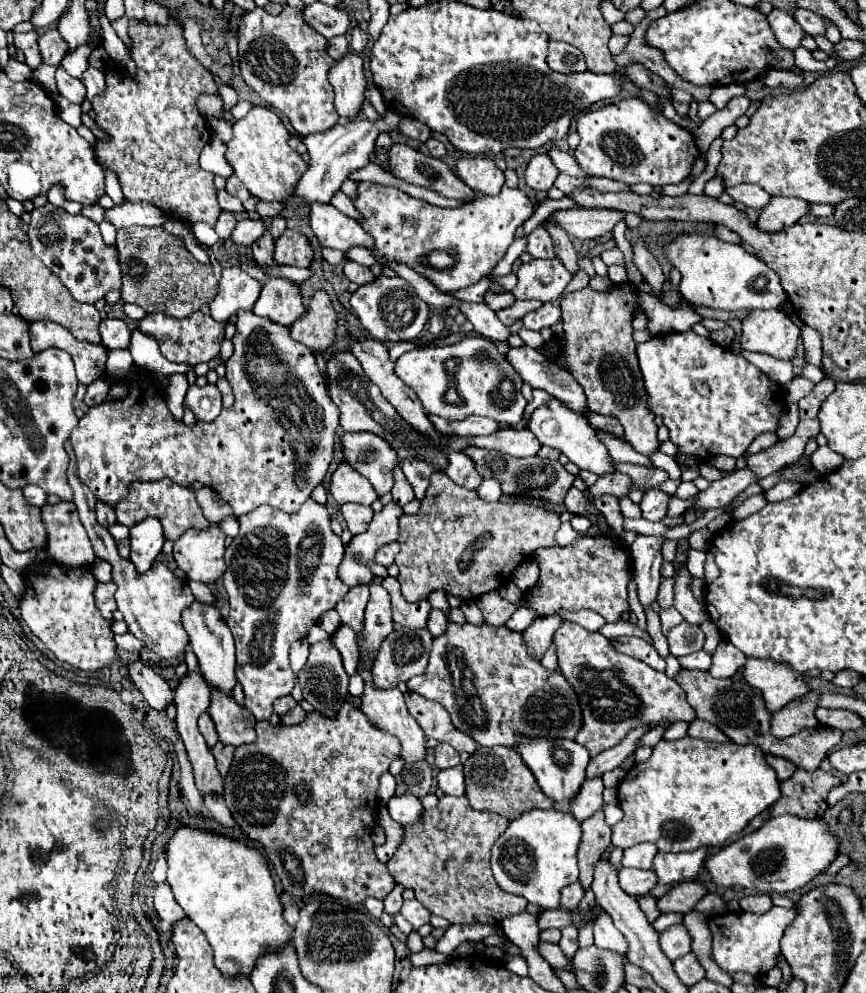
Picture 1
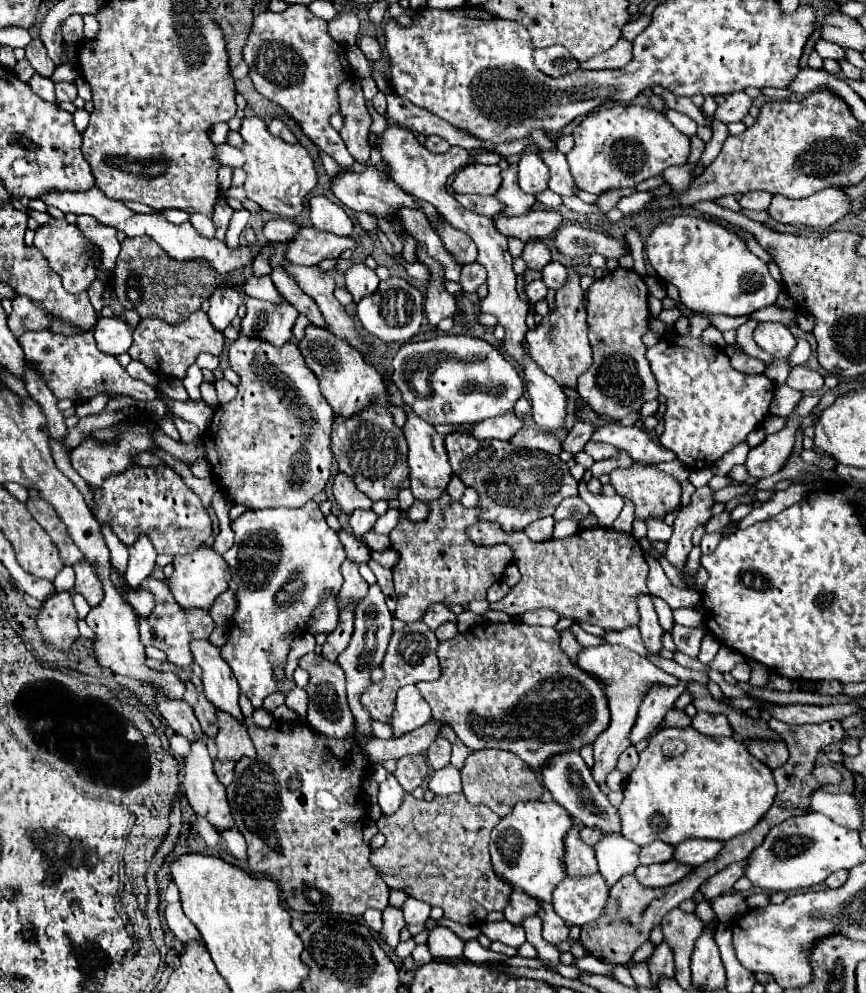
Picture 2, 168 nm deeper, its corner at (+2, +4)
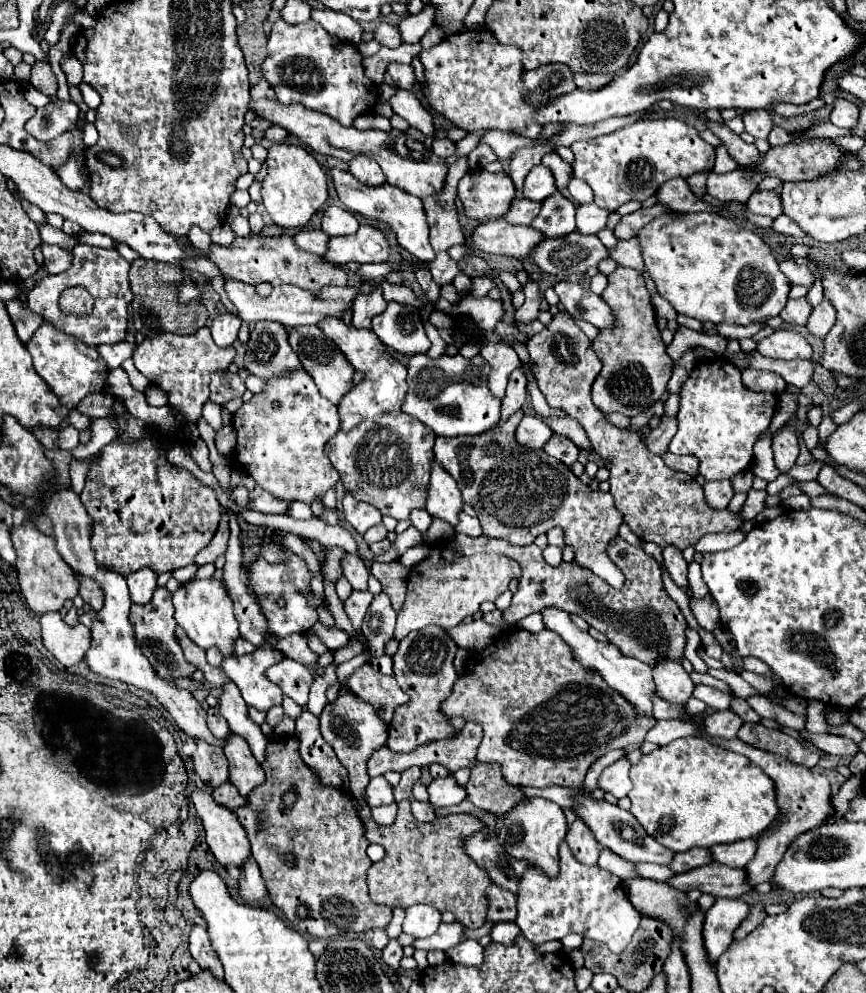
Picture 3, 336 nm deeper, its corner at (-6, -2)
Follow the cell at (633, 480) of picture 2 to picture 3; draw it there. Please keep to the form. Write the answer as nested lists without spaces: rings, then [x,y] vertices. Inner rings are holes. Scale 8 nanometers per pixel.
[[[558,313],[550,325],[530,337],[526,347],[534,363],[532,375],[538,381],[546,403],[552,409],[562,409],[566,415],[576,419],[584,427],[592,449],[600,455],[600,459],[610,463],[608,483],[614,505],[624,515],[626,525],[642,541],[652,541],[660,549],[672,545],[678,551],[684,551],[708,533],[732,533],[742,529],[744,519],[740,513],[708,507],[704,491],[694,477],[670,469],[660,455],[646,449],[638,433],[620,429],[606,421],[604,413],[590,399],[590,389],[602,369],[602,363],[592,349],[592,341],[576,327],[568,313]]]

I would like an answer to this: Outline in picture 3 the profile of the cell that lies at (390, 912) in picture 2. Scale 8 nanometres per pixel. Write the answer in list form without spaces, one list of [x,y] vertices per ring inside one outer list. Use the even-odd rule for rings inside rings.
[[[390,939],[388,947],[382,951],[382,961],[392,967],[392,969],[398,969],[400,967],[400,959],[402,959],[402,947],[396,939]]]

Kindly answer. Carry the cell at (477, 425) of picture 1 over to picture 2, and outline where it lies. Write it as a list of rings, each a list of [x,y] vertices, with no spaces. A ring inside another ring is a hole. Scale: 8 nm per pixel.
[[[510,413],[510,415],[498,415],[494,419],[482,419],[482,421],[474,423],[474,427],[466,433],[476,439],[508,441],[510,435],[514,435],[522,425],[524,425],[522,419],[516,417],[514,413]]]

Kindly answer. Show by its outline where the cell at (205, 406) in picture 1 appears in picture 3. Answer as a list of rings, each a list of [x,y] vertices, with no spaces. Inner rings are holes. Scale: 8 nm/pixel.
[[[44,321],[26,347],[34,359],[36,373],[58,395],[62,405],[76,407],[86,395],[104,391],[104,379],[108,371],[106,371],[106,365],[102,365],[102,359],[98,359],[98,353],[94,353],[94,347],[88,347],[74,337],[66,337],[52,323]]]

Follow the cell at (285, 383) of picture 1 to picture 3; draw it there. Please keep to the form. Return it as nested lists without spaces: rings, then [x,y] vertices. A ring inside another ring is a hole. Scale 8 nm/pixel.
[[[304,369],[292,373],[286,379],[268,381],[266,393],[254,395],[250,403],[234,415],[234,429],[238,433],[238,445],[234,457],[262,489],[288,503],[306,501],[324,495],[336,485],[338,473],[324,455],[324,445],[334,433],[338,433],[338,409],[332,401],[326,401],[312,377]]]

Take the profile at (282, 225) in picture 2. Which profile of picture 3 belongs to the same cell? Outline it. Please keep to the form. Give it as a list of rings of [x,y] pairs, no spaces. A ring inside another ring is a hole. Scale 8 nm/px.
[[[300,231],[300,233],[294,235],[294,241],[304,251],[310,251],[310,253],[316,253],[316,255],[324,255],[326,249],[328,249],[330,235],[326,235],[324,231]]]

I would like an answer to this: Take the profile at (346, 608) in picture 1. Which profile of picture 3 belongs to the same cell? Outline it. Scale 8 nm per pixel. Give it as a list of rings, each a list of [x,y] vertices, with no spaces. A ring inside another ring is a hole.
[[[346,553],[344,557],[342,557],[342,571],[344,571],[344,577],[350,581],[350,585],[352,585],[352,589],[360,589],[360,591],[366,591],[366,587],[368,587],[368,569],[366,569],[366,565],[364,565],[364,561],[360,559],[360,557],[356,557],[356,555],[350,555],[350,553]]]

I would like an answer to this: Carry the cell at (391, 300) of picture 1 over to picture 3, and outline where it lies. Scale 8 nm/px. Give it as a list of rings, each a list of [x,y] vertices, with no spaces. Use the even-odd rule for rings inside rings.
[[[388,303],[386,311],[372,321],[372,331],[380,341],[402,355],[426,353],[430,341],[422,327],[422,315],[408,305]]]

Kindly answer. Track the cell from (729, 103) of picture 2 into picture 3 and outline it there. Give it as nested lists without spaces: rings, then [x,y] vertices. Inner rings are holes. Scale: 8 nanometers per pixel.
[[[764,109],[746,111],[742,119],[744,119],[744,125],[746,125],[746,131],[756,139],[766,139],[768,133],[772,131],[772,127],[774,127],[768,111],[764,111]]]

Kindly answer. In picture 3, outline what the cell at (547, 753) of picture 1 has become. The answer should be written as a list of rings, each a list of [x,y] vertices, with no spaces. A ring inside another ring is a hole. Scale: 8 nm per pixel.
[[[582,797],[582,801],[578,801],[578,817],[582,821],[586,821],[586,825],[592,829],[596,841],[614,851],[616,855],[622,855],[624,859],[632,861],[632,863],[640,863],[640,861],[648,861],[648,863],[660,863],[660,865],[670,865],[672,857],[674,857],[674,851],[660,845],[656,839],[652,839],[644,827],[634,819],[634,815],[630,811],[624,811],[620,809],[618,805],[612,805],[612,803],[606,803],[604,799],[602,801],[596,801],[594,797]]]

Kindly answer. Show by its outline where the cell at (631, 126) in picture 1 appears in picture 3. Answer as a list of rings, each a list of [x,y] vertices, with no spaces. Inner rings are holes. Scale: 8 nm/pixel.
[[[646,119],[622,127],[610,135],[572,145],[576,161],[574,177],[586,181],[594,191],[594,203],[602,209],[616,211],[628,201],[646,201],[664,181],[674,177],[688,179],[694,173],[712,171],[716,151],[700,133],[678,119]]]

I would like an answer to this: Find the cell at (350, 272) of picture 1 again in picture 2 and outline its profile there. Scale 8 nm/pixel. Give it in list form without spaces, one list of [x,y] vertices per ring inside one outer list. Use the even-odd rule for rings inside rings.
[[[364,263],[352,265],[346,271],[346,289],[354,295],[354,301],[362,299],[362,295],[374,293],[374,289],[378,289],[378,283],[380,279],[376,277],[376,273],[368,269]]]

